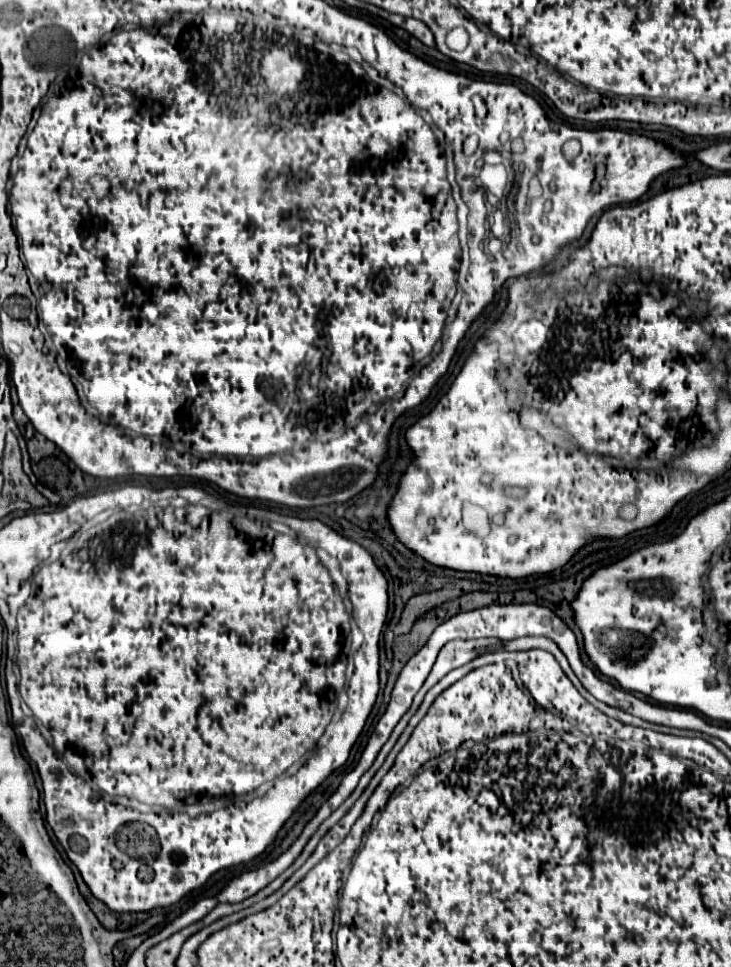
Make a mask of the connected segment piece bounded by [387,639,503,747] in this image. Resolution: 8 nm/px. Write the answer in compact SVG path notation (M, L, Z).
M475 639L475 641L451 641L447 643L441 651L439 651L439 657L425 681L425 687L421 687L421 691L415 695L413 699L413 707L409 707L409 711L401 717L401 723L397 723L397 727L393 729L393 735L389 737L389 745L393 747L395 741L399 739L401 731L407 727L409 719L415 715L415 711L419 709L425 693L437 683L441 681L449 671L461 667L461 665L467 665L469 661L473 661L475 657L479 655L485 655L485 653L493 653L493 651L501 651L503 649L503 643L499 639Z

